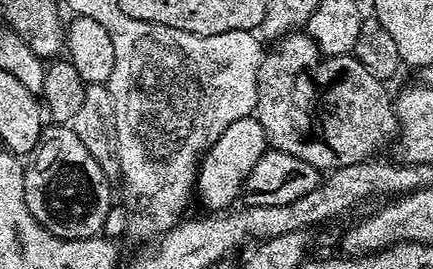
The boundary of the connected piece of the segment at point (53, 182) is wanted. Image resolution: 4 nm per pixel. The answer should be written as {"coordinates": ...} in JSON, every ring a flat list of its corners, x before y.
{"coordinates":[[45,126,40,132,40,144,24,168,26,205,45,229,60,239,99,236,112,211,112,187,90,149,82,145,78,133,71,126]]}

